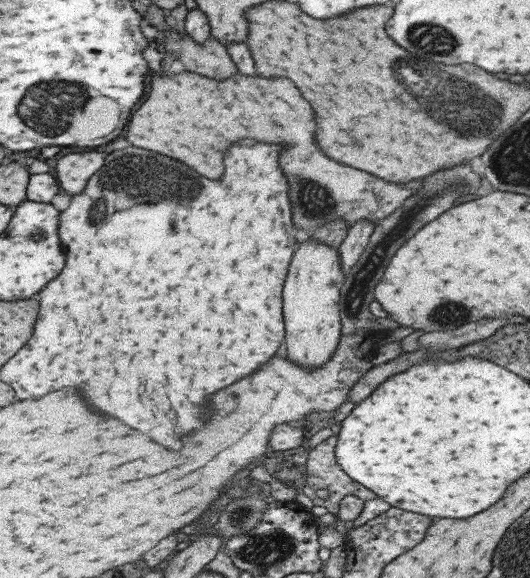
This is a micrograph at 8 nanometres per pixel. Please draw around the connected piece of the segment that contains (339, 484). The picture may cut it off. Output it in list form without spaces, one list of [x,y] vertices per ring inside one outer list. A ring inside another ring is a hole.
[[[332,435],[309,450],[305,459],[306,484],[302,490],[314,506],[324,506],[333,515],[337,514],[340,499],[347,494],[363,501],[376,498],[364,486],[356,486],[356,482],[337,465],[333,453],[335,444],[336,437]],[[319,488],[329,492],[328,499],[316,497],[314,492]]]

